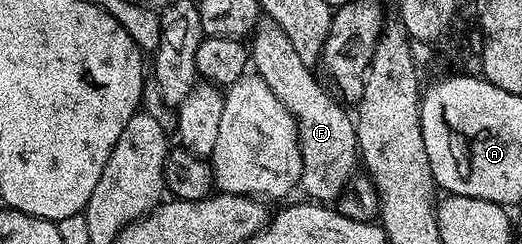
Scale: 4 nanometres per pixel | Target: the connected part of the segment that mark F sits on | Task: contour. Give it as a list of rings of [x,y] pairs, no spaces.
[[[258,22],[252,32],[252,39],[252,70],[260,75],[263,81],[267,81],[267,89],[271,89],[275,97],[279,97],[281,104],[297,121],[297,140],[301,150],[300,190],[305,190],[310,200],[322,205],[340,200],[354,178],[353,166],[356,168],[359,163],[354,116],[345,115],[344,109],[317,84],[312,75],[314,72],[307,65],[303,65],[299,53],[291,49],[287,33],[283,33],[277,23]]]

